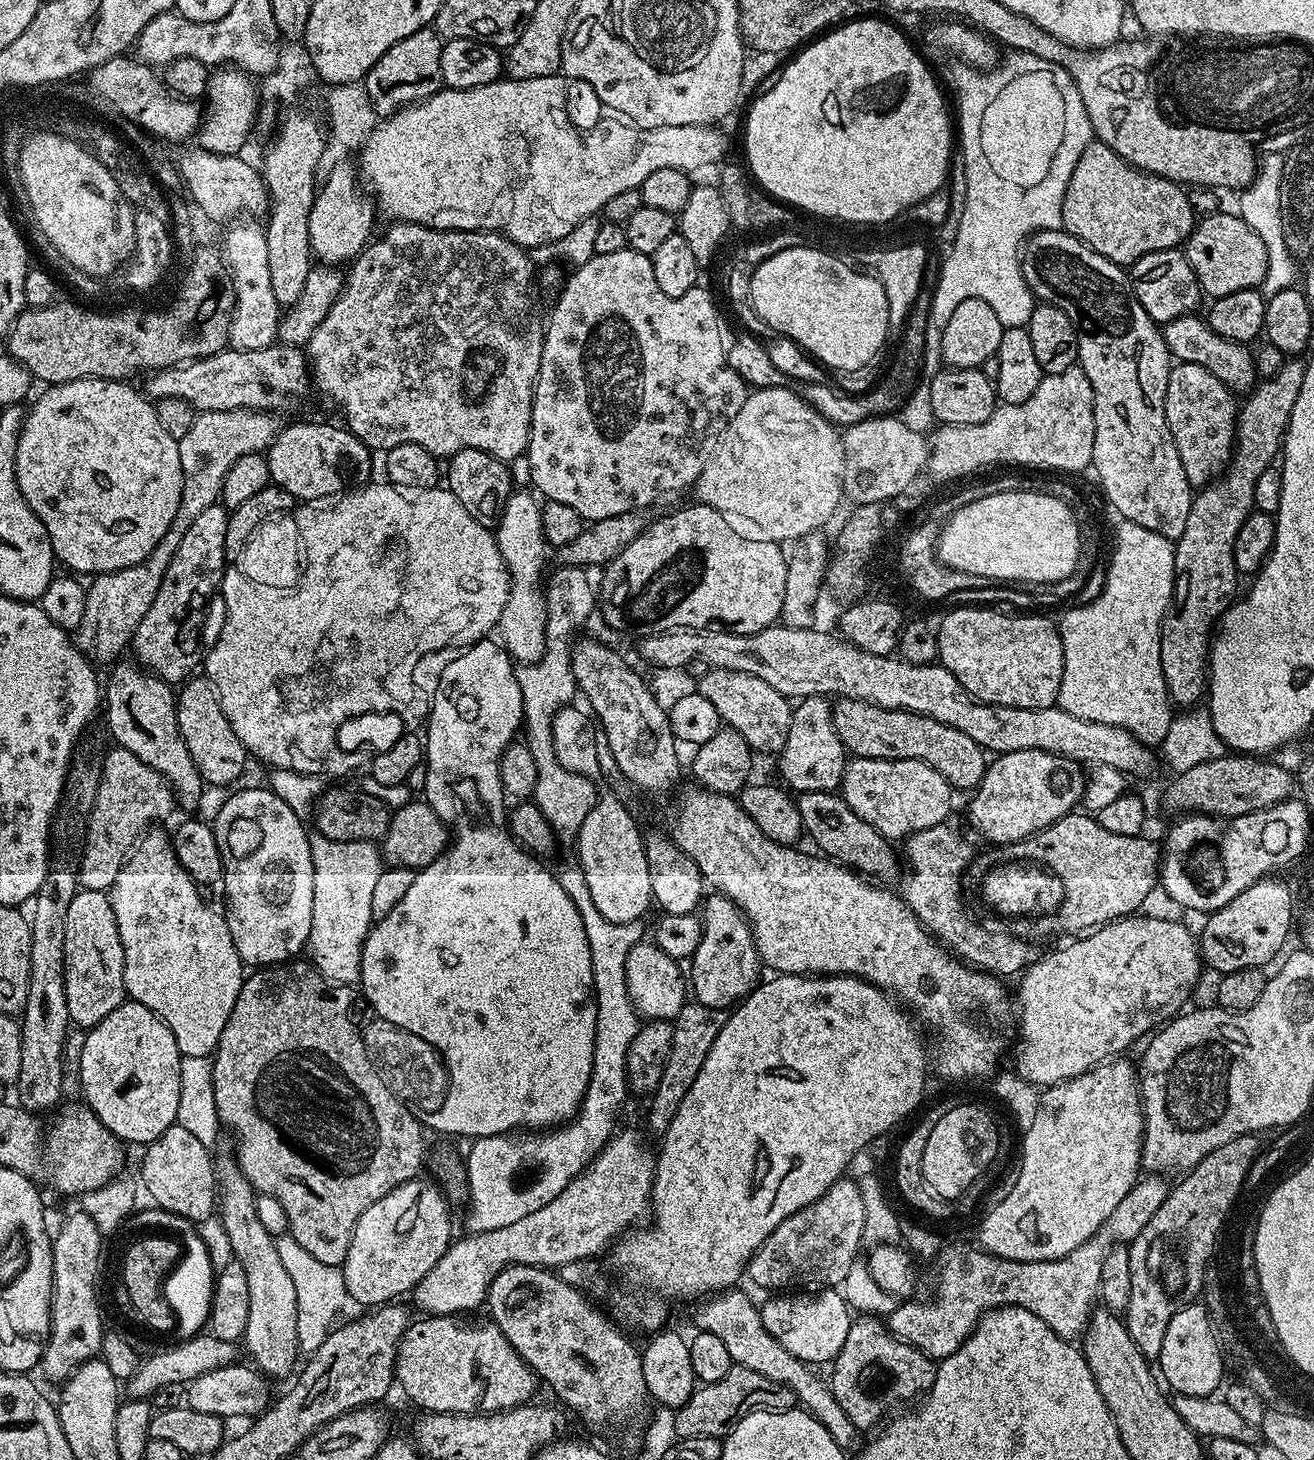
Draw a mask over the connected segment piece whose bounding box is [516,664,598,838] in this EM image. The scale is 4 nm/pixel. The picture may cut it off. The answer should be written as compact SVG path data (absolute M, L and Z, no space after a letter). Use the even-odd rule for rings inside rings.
M528 664L528 672L522 672L517 667L516 677L524 703L522 736L530 754L534 754L534 766L538 766L538 782L534 786L531 799L538 806L538 810L542 810L553 832L565 832L570 838L575 837L586 814L595 806L598 792L591 779L582 773L572 773L558 762L552 741L552 723L560 708L571 705L574 698L577 699L576 680L564 680L564 676L532 676L532 664Z

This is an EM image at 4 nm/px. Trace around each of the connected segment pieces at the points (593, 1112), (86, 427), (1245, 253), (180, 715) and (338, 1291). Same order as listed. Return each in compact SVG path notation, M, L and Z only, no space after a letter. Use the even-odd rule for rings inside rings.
M572 866L558 876L562 890L566 890L566 894L570 894L570 898L574 902L574 906L578 906L578 914L582 914L582 926L586 926L586 940L590 942L590 962L592 963L592 973L594 974L594 988L596 990L596 1005L598 1006L598 1026L596 1027L596 1037L594 1038L594 1066L590 1074L590 1082L586 1094L580 1103L580 1109L576 1111L575 1116L571 1120L553 1127L551 1130L545 1131L543 1134L533 1134L528 1130L513 1130L505 1132L503 1136L482 1136L471 1141L472 1149L466 1152L466 1163L468 1166L468 1203L466 1211L468 1211L468 1228L469 1233L473 1232L489 1232L490 1230L502 1230L502 1226L511 1226L514 1222L519 1222L521 1218L526 1218L526 1214L534 1214L534 1210L542 1210L542 1206L546 1206L546 1202L554 1202L554 1198L558 1198L558 1194L562 1194L562 1190L566 1190L566 1186L570 1186L570 1182L587 1168L591 1160L596 1157L599 1152L604 1149L606 1142L617 1131L618 1123L616 1119L620 1116L620 1107L624 1104L624 1099L630 1096L628 1091L628 1079L626 1078L626 1054L630 1050L630 1042L634 1042L634 1034L638 1034L642 1020L638 1015L635 1006L631 1002L630 994L627 992L626 984L626 958L632 947L642 940L644 928L640 920L626 922L610 922L609 919L602 916L597 906L594 906L594 900L591 898L590 889L586 884L586 878L583 876L579 867Z
M75 380L65 384L53 384L45 387L44 393L31 401L32 409L27 409L24 424L20 428L18 450L16 451L16 481L22 498L38 514L42 526L46 526L46 534L50 538L53 557L65 564L65 569L73 573L90 572L99 574L122 570L142 562L162 541L162 536L170 530L170 522L174 514L178 514L178 506L182 502L182 462L178 454L178 442L158 422L156 405L143 391L131 388L131 383L124 380Z
M1219 210L1212 216L1203 217L1197 223L1186 241L1186 255L1200 283L1201 293L1208 298L1234 294L1238 290L1247 288L1259 289L1260 283L1266 278L1268 259L1262 238L1258 238L1258 234L1254 234L1254 230L1250 230L1250 226L1246 226L1246 222L1241 216L1233 213L1231 216L1226 210Z
M207 678L196 679L189 679L176 696L178 730L182 734L182 742L186 742L186 750L190 750L190 758L194 758L194 766L198 766L198 774L203 778L205 785L212 787L213 784L216 788L224 788L243 774L244 763L250 760L250 753L242 746L242 742L238 742L238 734L234 734L210 681Z
M290 1235L276 1237L278 1258L282 1266L286 1266L286 1274L290 1274L294 1282L294 1294L298 1298L298 1342L300 1352L311 1354L322 1346L328 1337L330 1329L337 1323L336 1315L344 1303L349 1303L350 1297L346 1290L344 1274L340 1268L326 1266L326 1262L318 1262L307 1250L302 1250L298 1242ZM336 1320L336 1321L335 1321Z

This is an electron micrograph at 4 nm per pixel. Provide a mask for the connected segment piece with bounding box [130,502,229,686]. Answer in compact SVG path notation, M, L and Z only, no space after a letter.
M217 502L206 506L206 510L194 518L170 559L154 602L133 631L130 648L136 651L135 659L168 685L187 681L195 673L192 671L201 667L200 627L204 624L204 611L208 608L208 599L215 592L217 595L226 571L228 513L223 503Z

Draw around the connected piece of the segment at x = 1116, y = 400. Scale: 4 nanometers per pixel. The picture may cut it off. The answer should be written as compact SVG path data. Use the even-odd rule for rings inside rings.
M1063 230L1035 232L1033 236L1029 236L1022 249L1020 269L1037 301L1051 302L1054 306L1058 306L1058 310L1062 310L1066 314L1066 318L1070 318L1070 322L1076 324L1076 330L1080 334L1078 364L1083 368L1086 378L1090 378L1090 386L1094 390L1094 454L1092 455L1091 467L1096 468L1096 476L1100 479L1100 488L1104 491L1105 498L1124 515L1123 519L1127 523L1137 524L1154 534L1175 542L1182 534L1182 530L1186 530L1186 518L1190 518L1194 488L1188 483L1186 470L1182 470L1182 458L1178 458L1178 446L1174 446L1174 438L1170 434L1170 426L1166 422L1166 414L1164 413L1166 386L1168 385L1168 375L1172 373L1174 367L1174 357L1168 351L1161 325L1153 322L1150 314L1146 314L1146 310L1142 310L1142 302L1138 302L1138 298L1132 293L1129 273L1121 265L1102 258L1102 254L1098 254L1090 246L1086 246L1078 238L1074 238L1069 232Z

